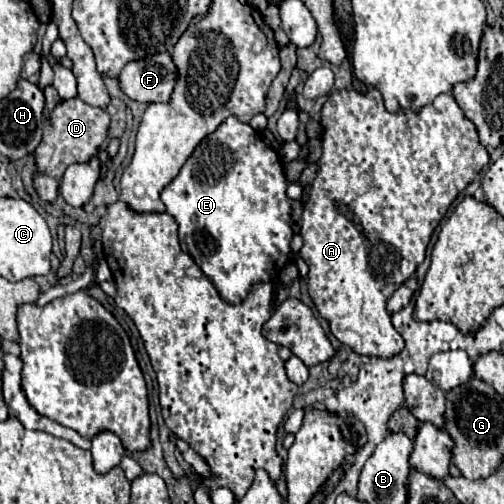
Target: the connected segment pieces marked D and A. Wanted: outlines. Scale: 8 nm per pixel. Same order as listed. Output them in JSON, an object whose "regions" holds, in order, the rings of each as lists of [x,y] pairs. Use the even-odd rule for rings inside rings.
{"regions":[[[[79,98],[65,100],[55,106],[55,110],[51,112],[51,120],[45,120],[43,140],[35,150],[35,162],[39,166],[39,174],[35,176],[35,188],[41,200],[51,202],[57,198],[65,168],[75,162],[85,162],[89,160],[89,156],[97,154],[101,142],[107,138],[107,128],[109,128],[109,114],[101,108],[85,104]]],[[[369,88],[369,92],[361,94],[357,90],[337,90],[329,96],[329,100],[325,102],[323,110],[321,110],[321,126],[323,126],[323,154],[319,158],[319,174],[315,178],[315,182],[311,184],[309,190],[309,198],[305,202],[303,208],[303,218],[301,218],[301,236],[303,236],[303,248],[299,250],[301,258],[309,264],[309,296],[313,298],[313,304],[317,308],[317,312],[329,322],[331,334],[345,346],[349,346],[353,352],[363,354],[363,356],[377,356],[377,358],[391,358],[395,354],[399,354],[403,350],[403,338],[401,334],[393,328],[391,324],[391,314],[387,312],[385,304],[391,298],[391,294],[405,282],[409,280],[417,266],[425,260],[425,250],[427,244],[431,240],[433,230],[437,228],[439,220],[445,216],[447,208],[451,206],[451,202],[457,198],[459,188],[463,186],[463,190],[477,178],[477,174],[489,164],[489,154],[485,148],[481,148],[479,144],[479,136],[477,136],[477,128],[473,128],[471,120],[465,120],[465,114],[461,112],[461,108],[457,108],[457,102],[453,100],[453,94],[441,94],[437,96],[431,104],[427,104],[425,108],[417,110],[417,112],[397,112],[391,114],[385,110],[383,106],[383,96],[379,90]]]]}

